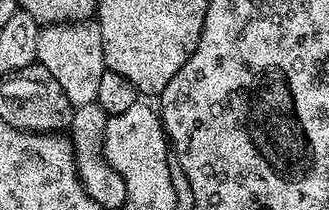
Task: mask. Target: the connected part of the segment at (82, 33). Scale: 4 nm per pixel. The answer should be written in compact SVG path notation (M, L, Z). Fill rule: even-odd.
M50 23L38 35L37 64L52 71L52 79L60 83L71 106L92 104L100 91L100 79L108 72L97 24Z

